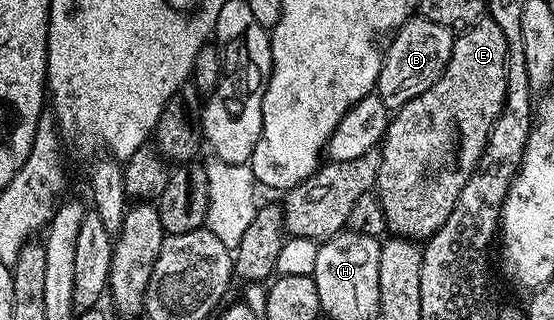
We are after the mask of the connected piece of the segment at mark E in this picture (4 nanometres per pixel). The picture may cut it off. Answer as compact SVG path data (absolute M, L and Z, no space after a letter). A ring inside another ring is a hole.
M487 16L473 26L455 35L452 55L440 79L422 96L401 106L391 115L384 141L379 147L380 167L376 173L374 193L380 199L382 212L393 235L413 240L427 240L450 216L456 207L466 180L476 173L480 157L488 143L490 132L498 120L506 100L506 72L508 71L508 41L502 36L502 28Z

